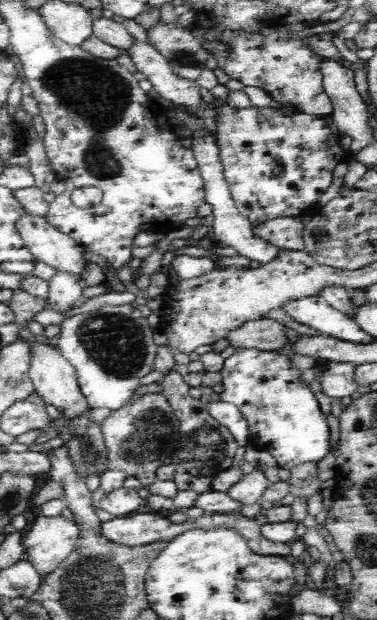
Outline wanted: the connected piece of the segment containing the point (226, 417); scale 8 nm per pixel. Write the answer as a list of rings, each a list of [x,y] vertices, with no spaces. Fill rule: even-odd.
[[[221,400],[211,401],[208,404],[208,411],[217,422],[220,422],[231,431],[240,446],[249,443],[250,426],[237,405]]]

